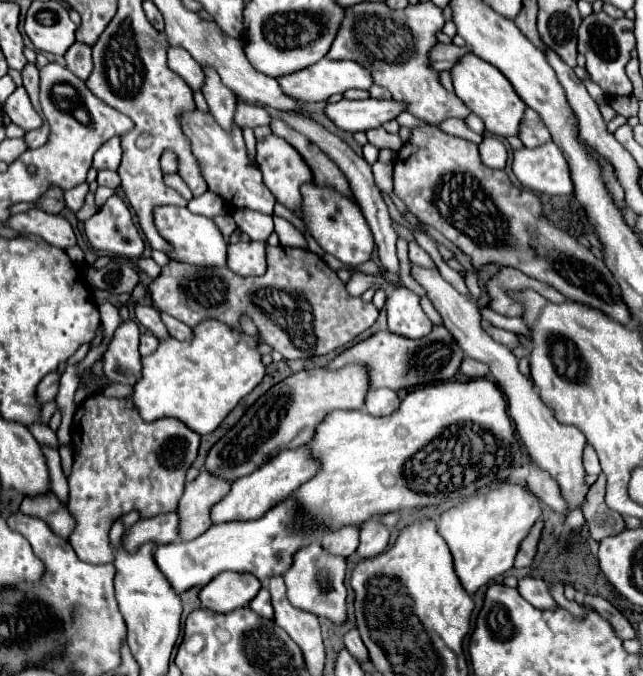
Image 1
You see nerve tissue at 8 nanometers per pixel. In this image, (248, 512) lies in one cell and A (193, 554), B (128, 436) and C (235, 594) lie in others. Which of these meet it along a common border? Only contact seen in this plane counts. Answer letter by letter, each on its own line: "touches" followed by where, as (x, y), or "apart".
A: touches (256, 518)
B: apart
C: apart

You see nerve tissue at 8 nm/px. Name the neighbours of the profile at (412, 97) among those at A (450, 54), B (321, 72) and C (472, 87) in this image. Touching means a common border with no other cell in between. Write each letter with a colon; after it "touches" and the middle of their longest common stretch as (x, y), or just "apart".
A: touches (431, 59)
B: touches (355, 62)
C: touches (462, 101)

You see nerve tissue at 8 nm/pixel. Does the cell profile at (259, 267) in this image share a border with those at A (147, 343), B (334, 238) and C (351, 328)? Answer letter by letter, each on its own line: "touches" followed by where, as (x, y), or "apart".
A: apart
B: apart
C: touches (252, 275)

